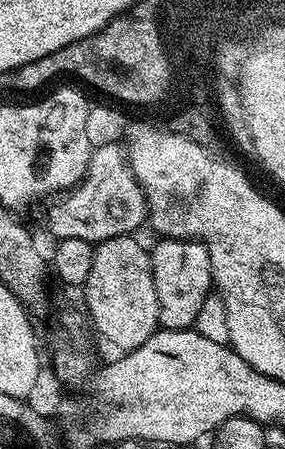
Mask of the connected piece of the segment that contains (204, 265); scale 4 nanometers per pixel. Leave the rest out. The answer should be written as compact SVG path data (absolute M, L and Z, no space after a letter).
M166 238L157 241L156 247L151 247L152 275L154 276L154 292L158 292L158 320L166 330L191 330L198 320L198 311L206 296L213 293L212 265L208 249L201 242L186 238Z

